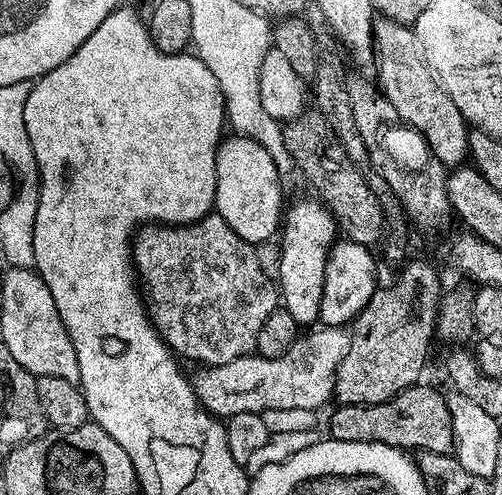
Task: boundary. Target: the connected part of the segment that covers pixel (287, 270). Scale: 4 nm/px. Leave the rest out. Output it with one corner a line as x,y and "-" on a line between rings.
319,200
296,201
287,206
282,218
282,236
280,246
279,292
282,294
283,308
294,315
302,327
308,327
319,318
324,272
328,266
328,252
338,237
336,220
324,208

